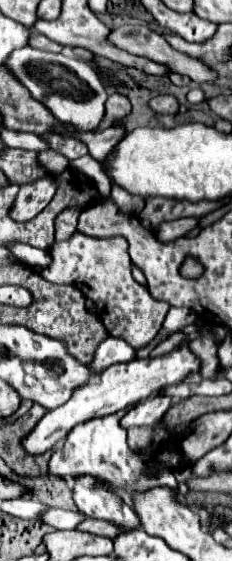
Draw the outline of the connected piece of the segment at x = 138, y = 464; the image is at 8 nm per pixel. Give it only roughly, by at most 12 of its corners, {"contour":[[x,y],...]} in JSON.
{"contour":[[130,408],[72,428],[52,454],[48,474],[94,476],[114,490],[166,486],[172,472],[126,444],[120,418]]}

